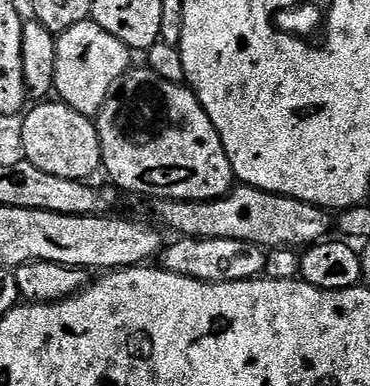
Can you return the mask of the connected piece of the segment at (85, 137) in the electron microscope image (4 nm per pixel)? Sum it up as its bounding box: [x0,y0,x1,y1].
[19,102,103,181]

